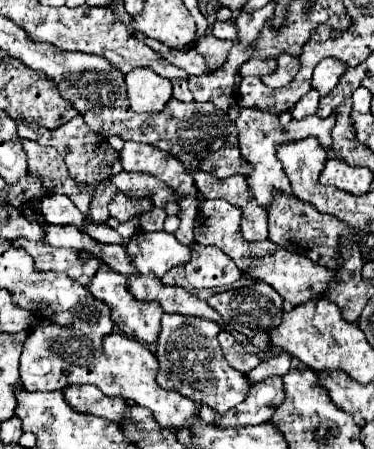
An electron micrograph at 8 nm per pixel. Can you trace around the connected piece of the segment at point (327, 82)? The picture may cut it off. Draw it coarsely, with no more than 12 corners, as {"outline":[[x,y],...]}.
{"outline":[[323,59],[313,73],[311,87],[329,95],[345,73],[345,63]]}

